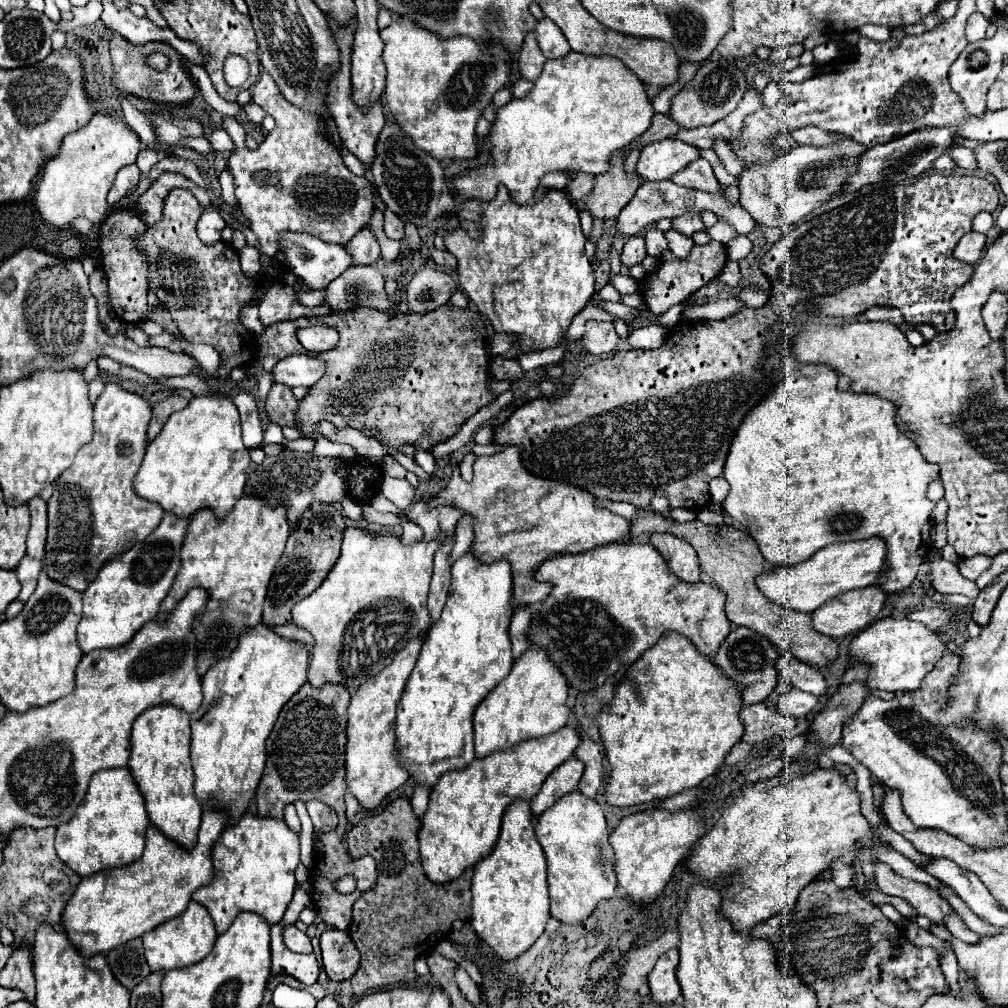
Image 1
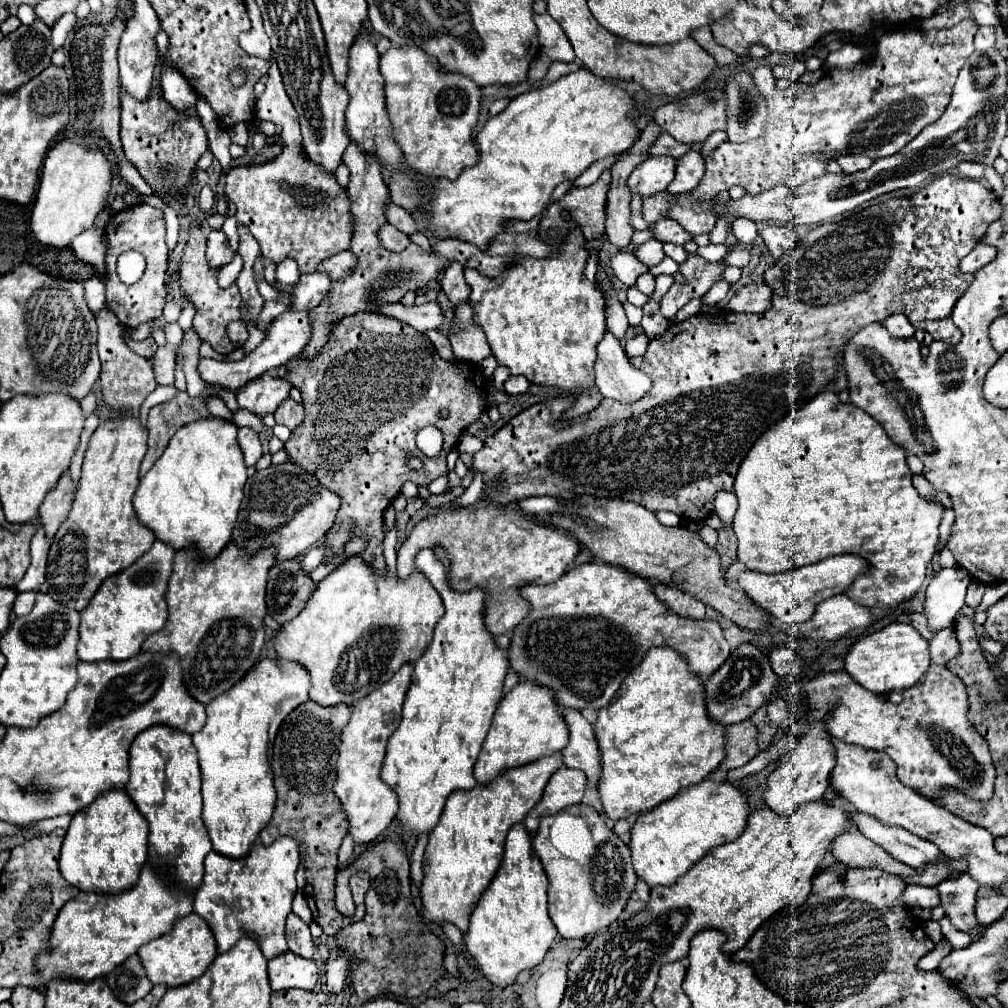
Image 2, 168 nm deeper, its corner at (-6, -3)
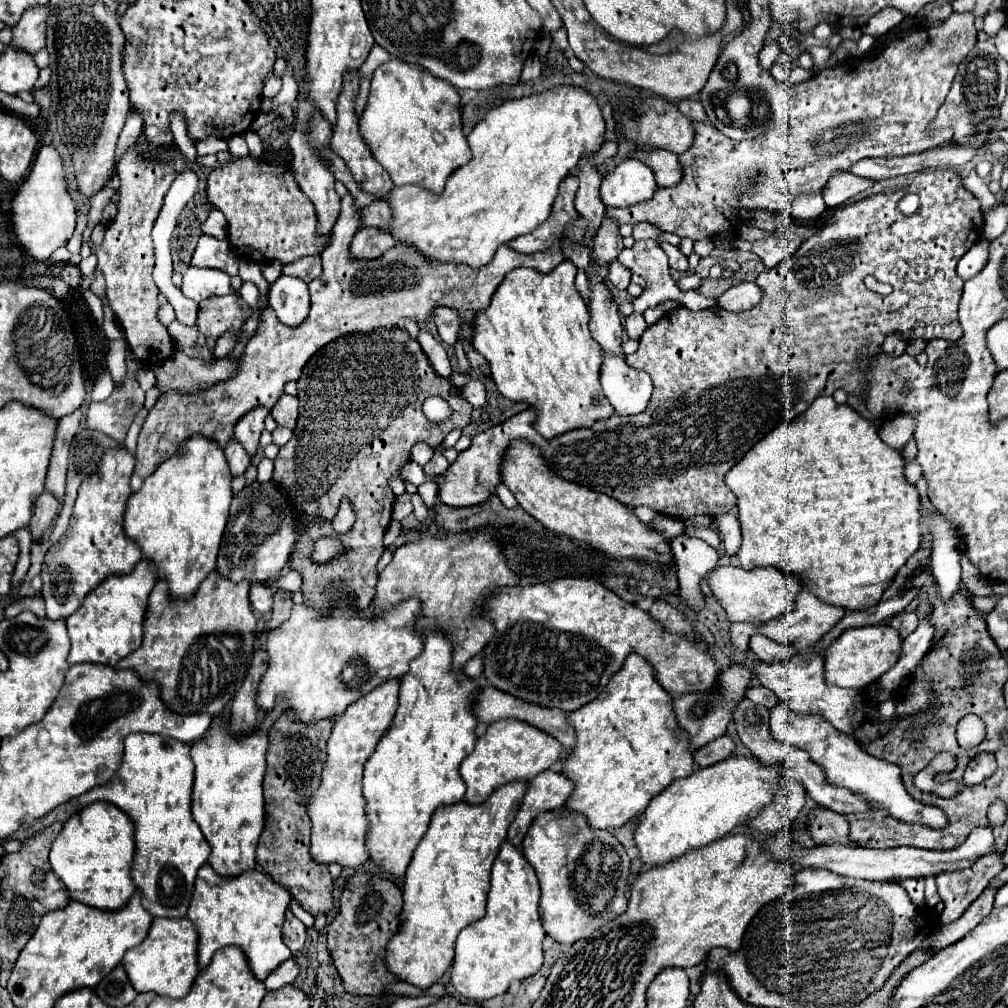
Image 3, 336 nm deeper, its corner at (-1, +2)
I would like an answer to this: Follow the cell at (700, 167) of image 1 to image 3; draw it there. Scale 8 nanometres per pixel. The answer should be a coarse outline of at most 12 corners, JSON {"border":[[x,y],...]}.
{"border":[[668,150],[632,152],[646,162],[660,188],[682,180],[682,166]]}

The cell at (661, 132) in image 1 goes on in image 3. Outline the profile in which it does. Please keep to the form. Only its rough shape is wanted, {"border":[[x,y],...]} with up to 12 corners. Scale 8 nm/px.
{"border":[[604,216],[592,260],[612,262],[622,252],[620,226]]}

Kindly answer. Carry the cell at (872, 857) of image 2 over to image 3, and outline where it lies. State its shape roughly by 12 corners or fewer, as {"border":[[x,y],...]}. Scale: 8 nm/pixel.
{"border":[[830,810],[808,816],[816,844],[858,846],[846,816]]}

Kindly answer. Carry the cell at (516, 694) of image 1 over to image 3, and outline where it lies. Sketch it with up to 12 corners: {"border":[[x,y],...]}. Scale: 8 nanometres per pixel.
{"border":[[518,718],[492,722],[462,760],[464,800],[532,780],[562,744]]}

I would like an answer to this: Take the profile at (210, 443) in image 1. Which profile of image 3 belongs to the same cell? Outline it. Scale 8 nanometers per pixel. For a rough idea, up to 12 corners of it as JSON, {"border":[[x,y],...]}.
{"border":[[202,434],[128,498],[124,532],[190,598],[216,568],[232,472]]}

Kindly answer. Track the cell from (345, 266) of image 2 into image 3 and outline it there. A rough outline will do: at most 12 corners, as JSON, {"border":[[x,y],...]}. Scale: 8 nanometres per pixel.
{"border":[[320,256],[286,264],[282,274],[312,282],[322,276]]}

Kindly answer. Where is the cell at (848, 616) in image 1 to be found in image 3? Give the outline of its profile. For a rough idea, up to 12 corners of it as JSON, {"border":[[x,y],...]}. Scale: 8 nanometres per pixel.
{"border":[[808,590],[782,618],[730,626],[736,648],[752,634],[814,646],[846,614]]}

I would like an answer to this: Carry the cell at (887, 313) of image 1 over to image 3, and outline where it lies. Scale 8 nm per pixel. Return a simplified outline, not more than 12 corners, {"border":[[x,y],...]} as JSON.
{"border":[[898,332],[888,334],[882,350],[900,356],[906,340]]}

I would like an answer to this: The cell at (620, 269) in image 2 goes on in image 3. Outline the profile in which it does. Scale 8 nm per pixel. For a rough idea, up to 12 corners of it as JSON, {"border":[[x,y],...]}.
{"border":[[618,260],[610,262],[608,280],[620,290],[628,288],[632,272]]}

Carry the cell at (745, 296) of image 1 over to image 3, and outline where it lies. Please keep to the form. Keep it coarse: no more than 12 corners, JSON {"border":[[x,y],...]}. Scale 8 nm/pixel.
{"border":[[740,282],[718,298],[718,306],[744,312],[762,300],[756,282]]}

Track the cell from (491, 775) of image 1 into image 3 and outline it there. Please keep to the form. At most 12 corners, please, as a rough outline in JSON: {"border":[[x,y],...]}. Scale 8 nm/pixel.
{"border":[[528,782],[434,812],[390,972],[430,988],[482,918]]}

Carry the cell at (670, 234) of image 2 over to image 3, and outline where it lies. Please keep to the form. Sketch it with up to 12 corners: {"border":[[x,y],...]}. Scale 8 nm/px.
{"border":[[640,222],[632,232],[634,240],[658,240],[662,230]]}

